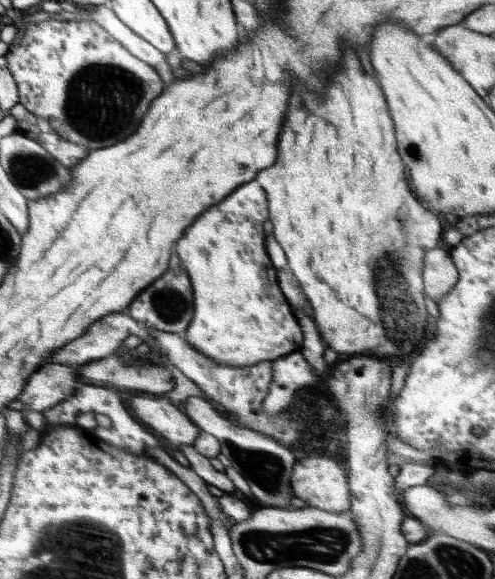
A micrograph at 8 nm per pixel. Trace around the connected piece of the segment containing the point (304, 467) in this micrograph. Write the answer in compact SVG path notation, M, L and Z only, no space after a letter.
M309 453L302 456L293 468L290 486L295 497L304 500L308 507L315 507L333 513L350 509L347 466L333 457L313 457Z

